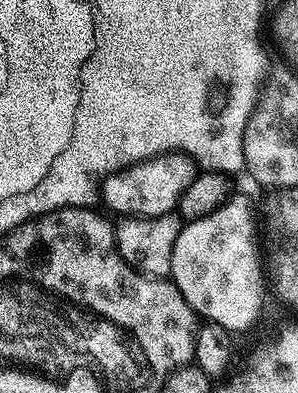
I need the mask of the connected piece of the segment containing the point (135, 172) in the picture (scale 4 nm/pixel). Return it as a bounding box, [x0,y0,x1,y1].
[100,153,190,218]

